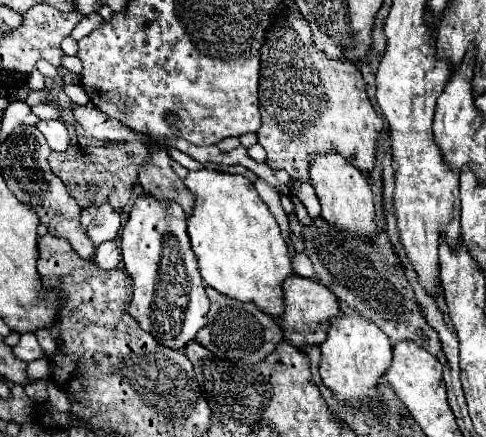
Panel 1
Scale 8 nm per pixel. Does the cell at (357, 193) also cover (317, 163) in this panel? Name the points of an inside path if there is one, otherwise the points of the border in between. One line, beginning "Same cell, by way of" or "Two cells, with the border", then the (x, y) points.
Same cell, by way of (333, 187)

